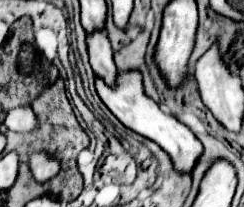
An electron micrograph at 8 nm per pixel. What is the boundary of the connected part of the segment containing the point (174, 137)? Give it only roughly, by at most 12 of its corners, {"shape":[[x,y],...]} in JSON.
{"shape":[[138,69],[118,71],[116,87],[96,77],[96,93],[128,129],[158,143],[190,173],[202,143],[162,113]]}

